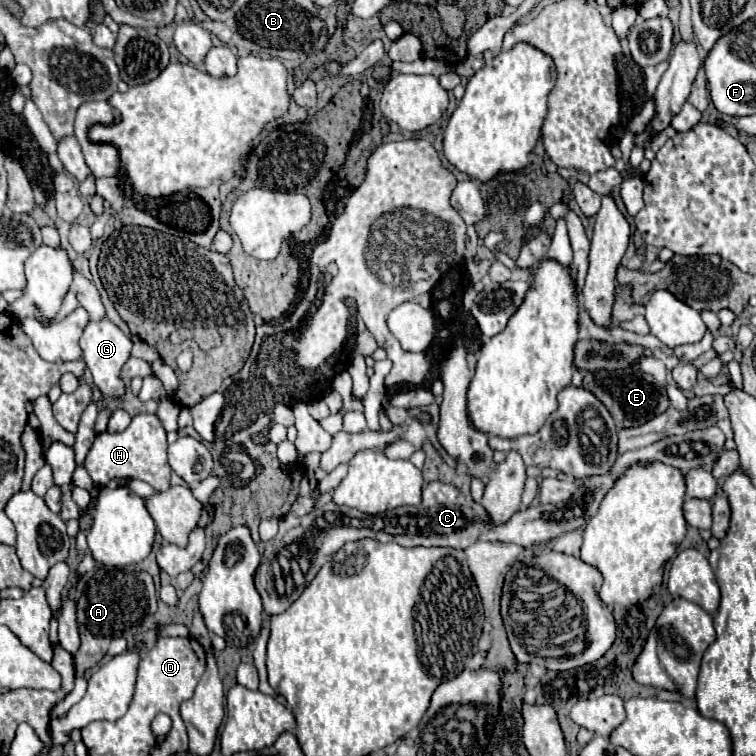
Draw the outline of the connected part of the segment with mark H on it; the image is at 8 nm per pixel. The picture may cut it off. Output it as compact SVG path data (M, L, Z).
M156 414L134 416L130 426L120 434L100 432L86 454L84 468L88 470L96 486L106 486L112 478L128 476L128 478L144 480L160 492L168 490L172 468L168 464L168 454L166 454L166 430L162 428L158 416Z

